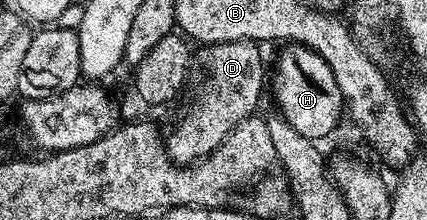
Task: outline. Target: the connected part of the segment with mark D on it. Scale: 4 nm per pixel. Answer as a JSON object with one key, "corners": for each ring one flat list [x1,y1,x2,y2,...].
{"corners":[[257,41,220,42,199,48,196,61,202,64,206,78,194,89,194,98,182,122,165,138,166,154,176,165,193,165,216,151,224,139,244,119,259,112,262,88,268,85,268,69,262,66,262,53]]}

